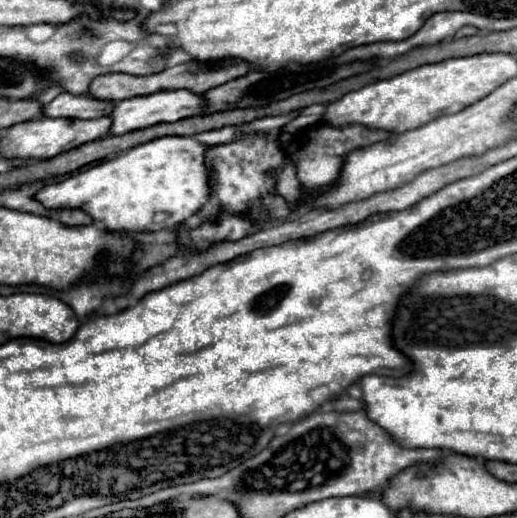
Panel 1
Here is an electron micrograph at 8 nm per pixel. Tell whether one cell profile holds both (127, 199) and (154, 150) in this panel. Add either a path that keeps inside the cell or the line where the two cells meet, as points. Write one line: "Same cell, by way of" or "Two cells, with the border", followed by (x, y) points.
Same cell, by way of (123, 169), (151, 162)

